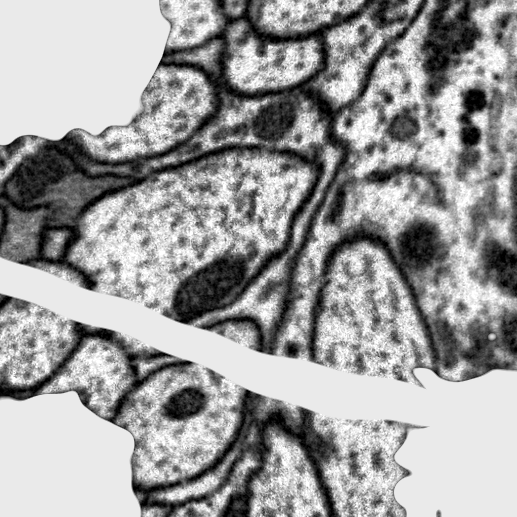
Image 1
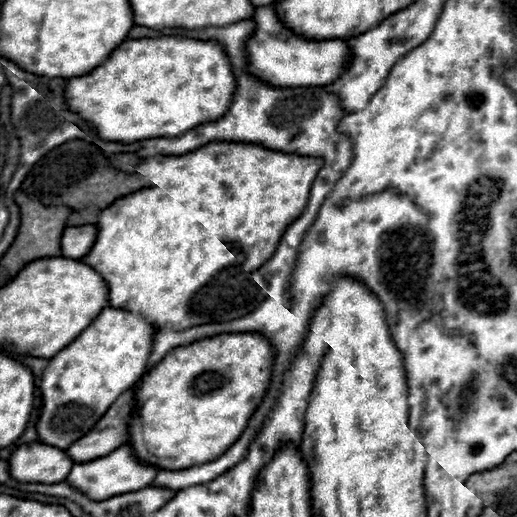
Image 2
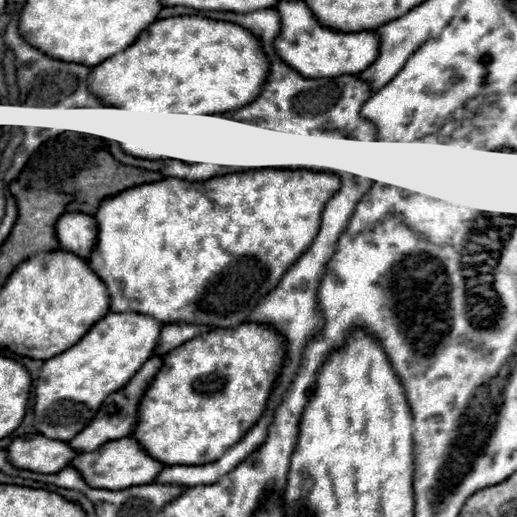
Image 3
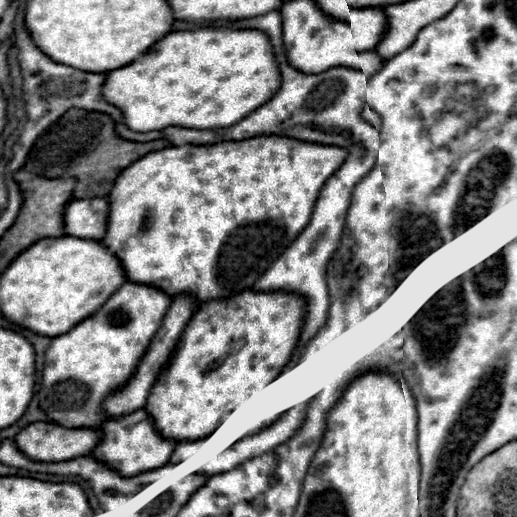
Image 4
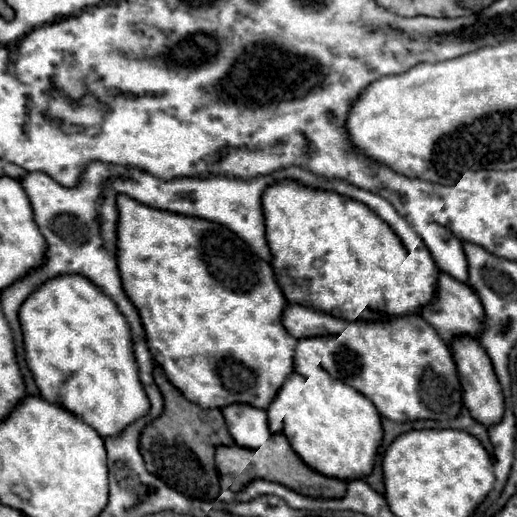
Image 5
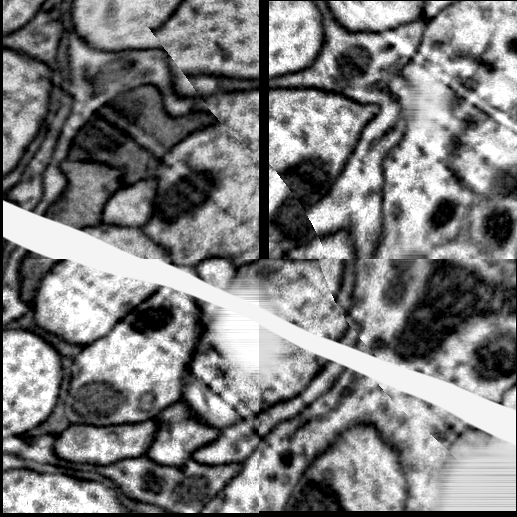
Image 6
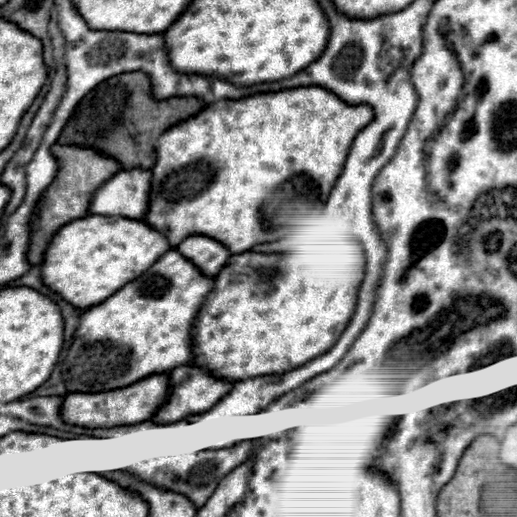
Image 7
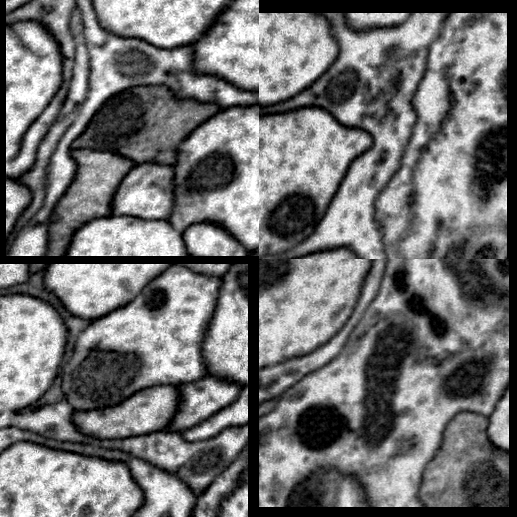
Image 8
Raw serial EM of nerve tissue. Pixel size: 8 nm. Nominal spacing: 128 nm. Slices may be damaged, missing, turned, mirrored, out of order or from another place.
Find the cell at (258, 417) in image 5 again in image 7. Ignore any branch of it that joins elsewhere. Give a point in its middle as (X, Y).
(127, 194)

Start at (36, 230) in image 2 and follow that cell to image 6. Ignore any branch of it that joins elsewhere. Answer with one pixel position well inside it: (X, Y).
(89, 185)

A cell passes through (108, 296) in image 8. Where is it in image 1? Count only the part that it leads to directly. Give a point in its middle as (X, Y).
(17, 348)

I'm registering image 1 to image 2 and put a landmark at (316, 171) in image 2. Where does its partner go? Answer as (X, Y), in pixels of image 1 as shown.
(322, 164)

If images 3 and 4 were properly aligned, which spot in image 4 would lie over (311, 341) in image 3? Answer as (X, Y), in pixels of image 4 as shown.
(307, 321)

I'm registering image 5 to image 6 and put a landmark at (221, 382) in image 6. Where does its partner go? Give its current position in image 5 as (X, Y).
(371, 283)

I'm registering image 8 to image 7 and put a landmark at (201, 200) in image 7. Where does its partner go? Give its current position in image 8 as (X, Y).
(208, 205)

